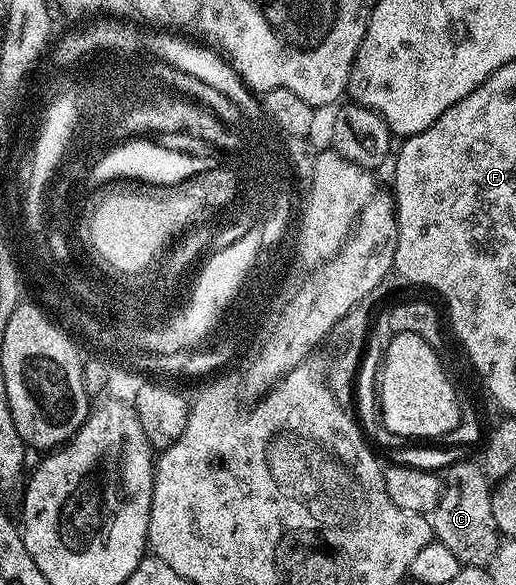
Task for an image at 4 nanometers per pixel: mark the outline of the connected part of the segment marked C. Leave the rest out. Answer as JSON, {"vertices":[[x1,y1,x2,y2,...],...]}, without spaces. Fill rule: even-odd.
{"vertices":[[453,463,443,471,443,486,439,505,431,513,436,542,447,545,462,567,488,568,495,557,499,532,495,513,491,509,491,480,480,466,473,463]]}

